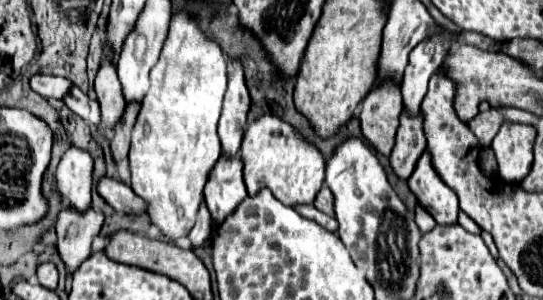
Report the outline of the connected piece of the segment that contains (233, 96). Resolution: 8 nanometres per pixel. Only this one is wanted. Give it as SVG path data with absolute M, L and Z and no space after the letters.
M232 58L228 74L228 90L224 96L224 106L218 124L222 152L228 156L238 156L248 110L250 110L250 94L244 80L244 68L240 58Z

